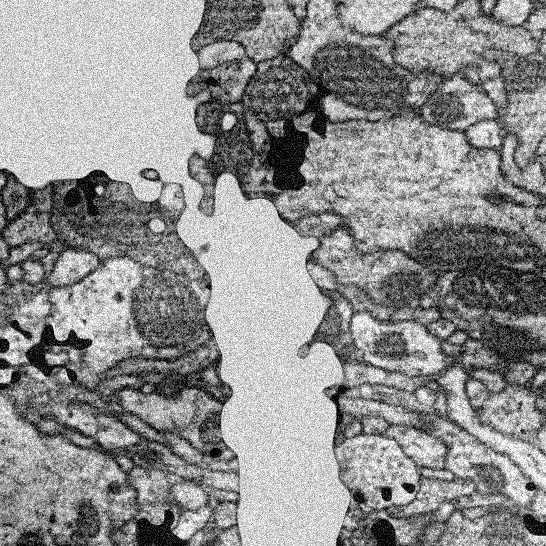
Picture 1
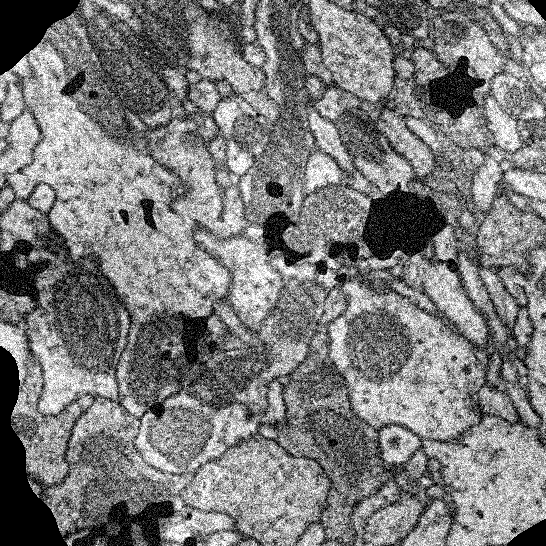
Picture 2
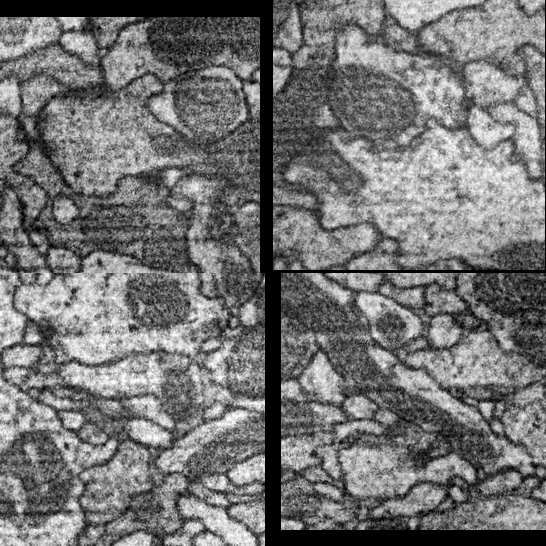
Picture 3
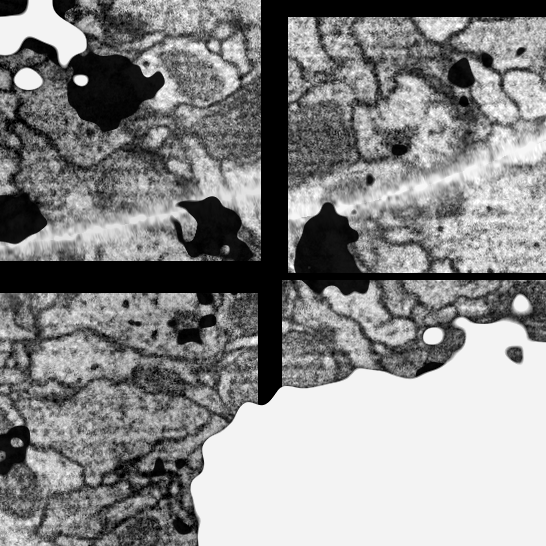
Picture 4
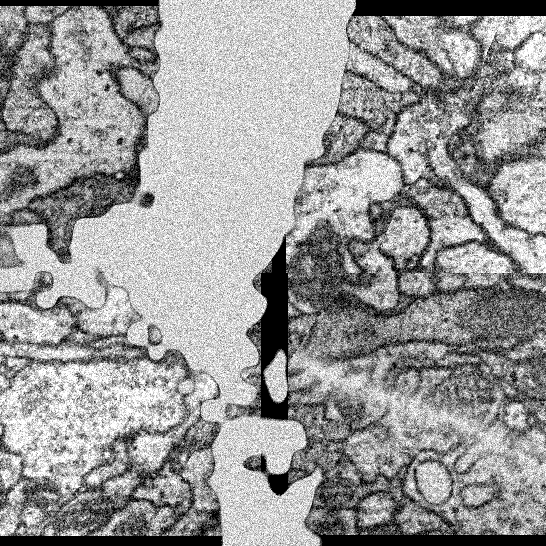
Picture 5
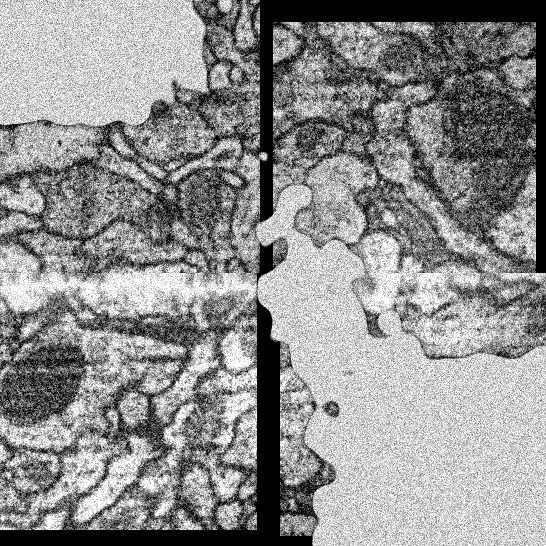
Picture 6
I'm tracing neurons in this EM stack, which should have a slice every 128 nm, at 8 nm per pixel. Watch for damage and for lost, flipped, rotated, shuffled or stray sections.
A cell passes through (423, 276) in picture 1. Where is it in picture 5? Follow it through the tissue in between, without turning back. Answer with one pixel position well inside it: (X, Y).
(477, 271)

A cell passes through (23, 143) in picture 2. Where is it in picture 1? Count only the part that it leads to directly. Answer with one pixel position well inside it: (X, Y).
(533, 179)

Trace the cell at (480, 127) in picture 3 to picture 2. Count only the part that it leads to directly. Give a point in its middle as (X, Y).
(43, 196)

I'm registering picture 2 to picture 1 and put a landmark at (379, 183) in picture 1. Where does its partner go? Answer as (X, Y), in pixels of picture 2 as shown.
(152, 243)

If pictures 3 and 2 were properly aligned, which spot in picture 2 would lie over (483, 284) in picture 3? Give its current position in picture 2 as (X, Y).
(151, 97)

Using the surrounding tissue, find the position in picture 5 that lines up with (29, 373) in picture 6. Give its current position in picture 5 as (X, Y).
(27, 396)

